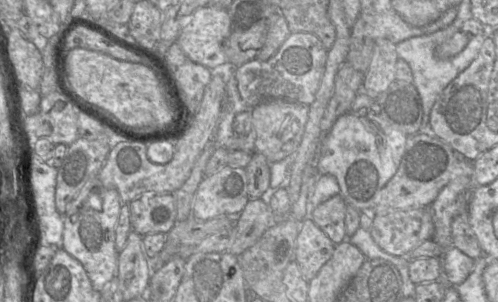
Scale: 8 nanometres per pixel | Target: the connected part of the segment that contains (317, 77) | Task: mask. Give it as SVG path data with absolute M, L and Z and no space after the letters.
M310 32L290 33L278 51L268 60L251 60L235 68L241 98L252 109L263 101L288 100L310 106L316 97L327 61L327 49Z

